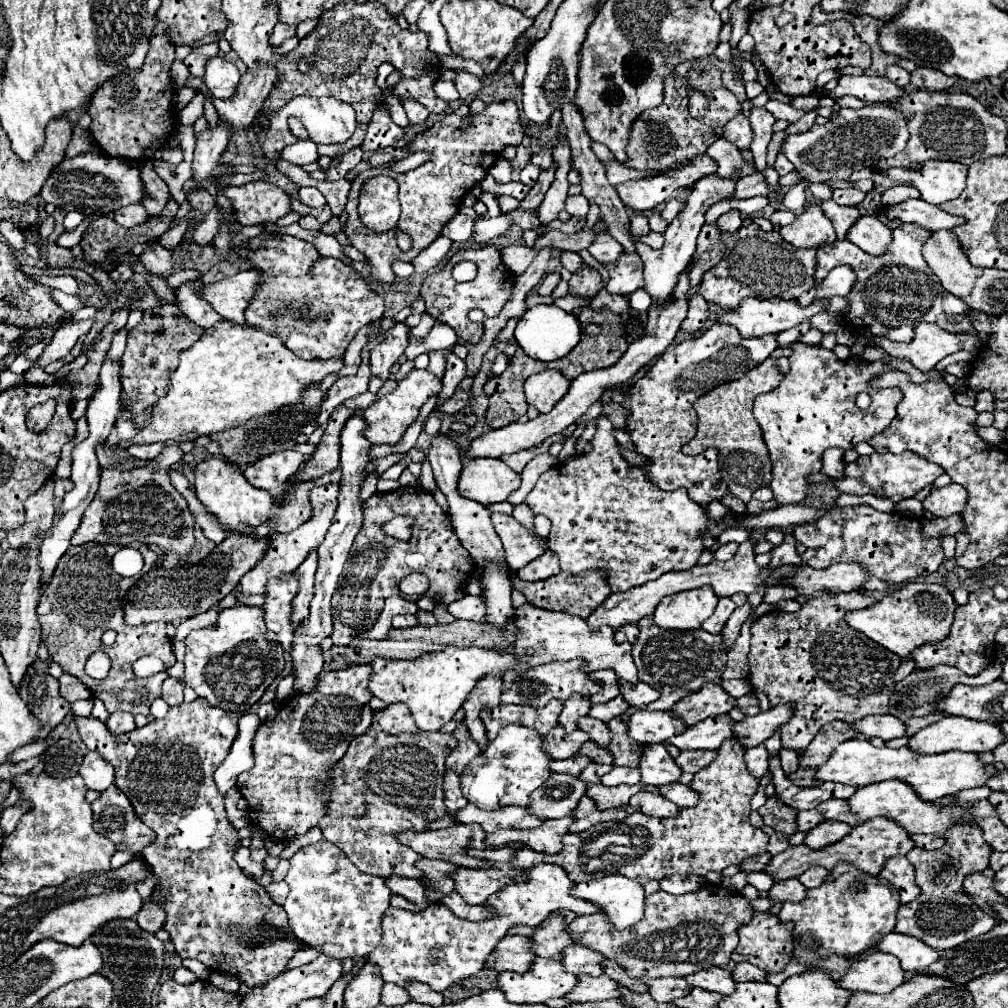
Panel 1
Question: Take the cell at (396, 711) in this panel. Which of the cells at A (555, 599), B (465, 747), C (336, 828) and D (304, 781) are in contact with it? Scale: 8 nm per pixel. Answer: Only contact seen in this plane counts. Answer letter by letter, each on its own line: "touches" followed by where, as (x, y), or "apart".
A: apart
B: apart
C: touches (395, 734)
D: touches (371, 720)

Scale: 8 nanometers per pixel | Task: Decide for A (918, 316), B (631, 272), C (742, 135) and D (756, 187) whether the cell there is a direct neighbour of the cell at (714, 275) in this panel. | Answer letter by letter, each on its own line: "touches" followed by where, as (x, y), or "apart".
A: touches (815, 266)
B: apart
C: apart
D: apart

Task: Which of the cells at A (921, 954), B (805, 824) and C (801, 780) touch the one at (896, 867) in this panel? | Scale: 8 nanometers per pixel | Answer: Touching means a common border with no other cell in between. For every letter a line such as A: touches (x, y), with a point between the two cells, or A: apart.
A: apart
B: apart
C: apart

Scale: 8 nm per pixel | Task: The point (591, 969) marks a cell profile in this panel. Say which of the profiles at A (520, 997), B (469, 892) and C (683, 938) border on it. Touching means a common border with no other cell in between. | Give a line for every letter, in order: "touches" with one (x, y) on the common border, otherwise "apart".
A: touches (567, 970)
B: apart
C: touches (590, 949)

